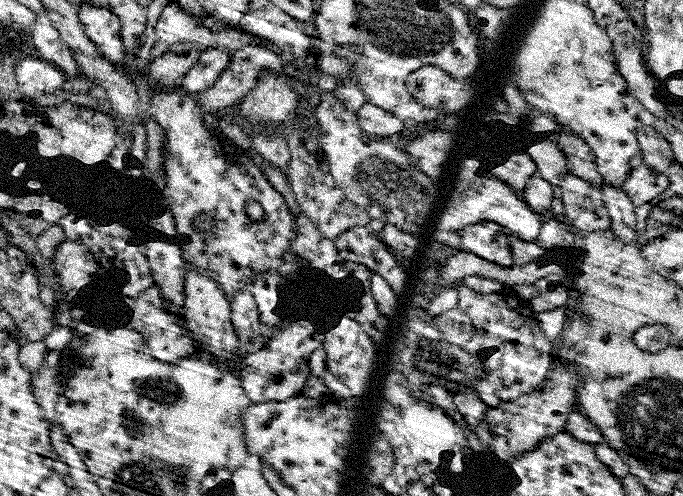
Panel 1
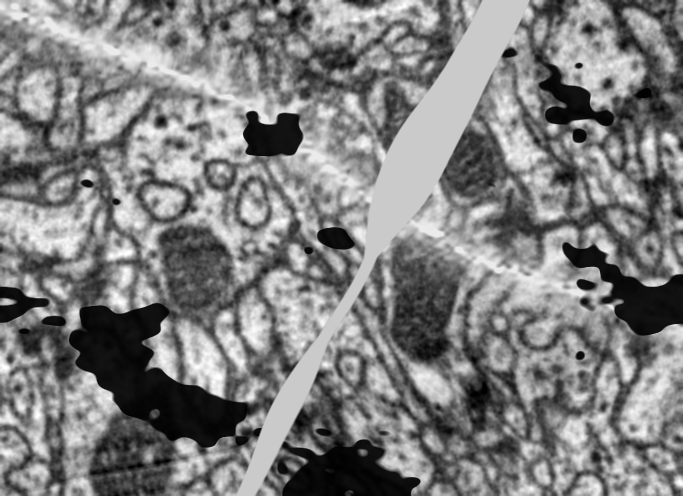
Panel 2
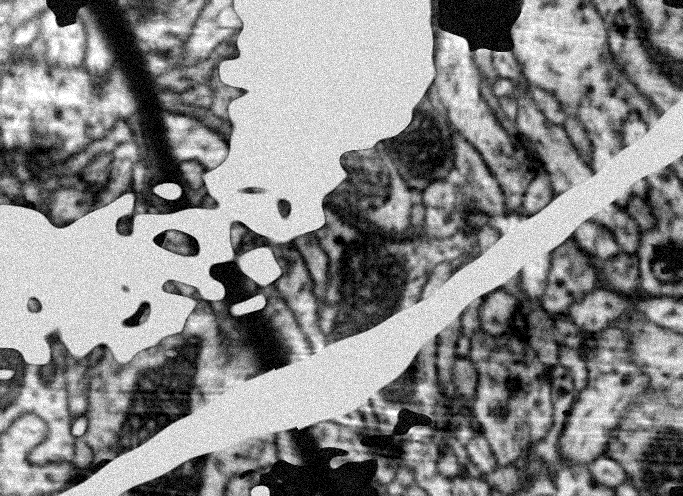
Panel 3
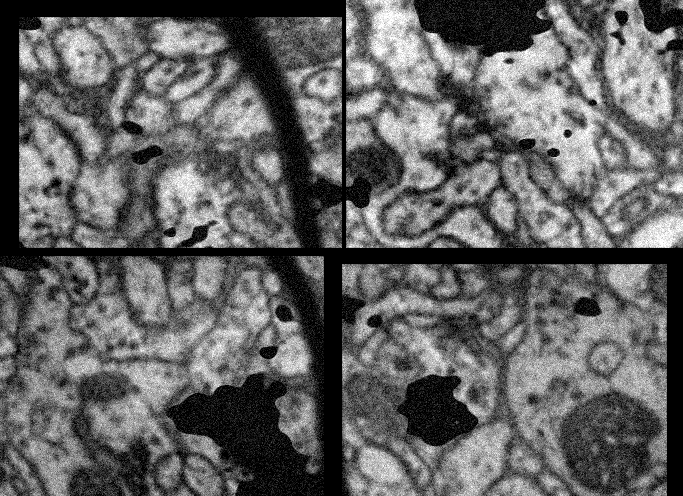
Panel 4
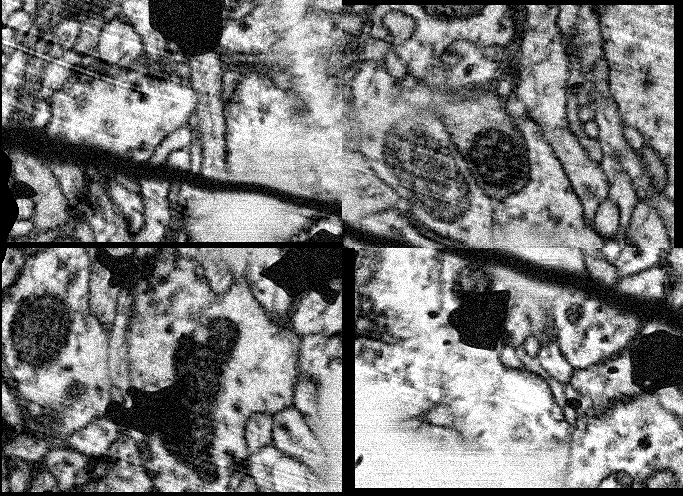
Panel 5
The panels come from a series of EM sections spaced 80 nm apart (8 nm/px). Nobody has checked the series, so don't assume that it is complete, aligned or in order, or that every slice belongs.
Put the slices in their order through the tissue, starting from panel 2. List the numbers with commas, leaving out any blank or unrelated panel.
2, 3, 5, 1, 4

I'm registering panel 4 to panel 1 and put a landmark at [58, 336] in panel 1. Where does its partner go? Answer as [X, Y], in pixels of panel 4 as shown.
[11, 345]

